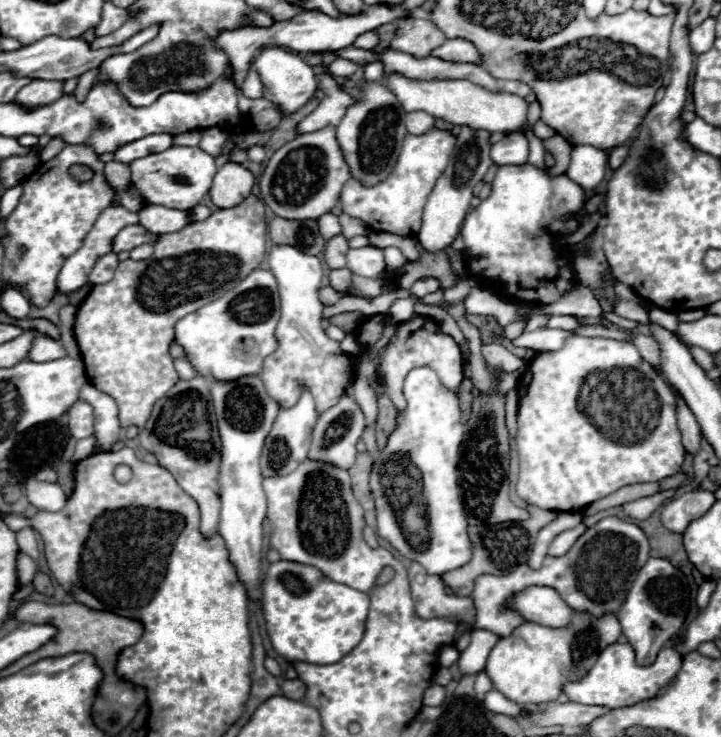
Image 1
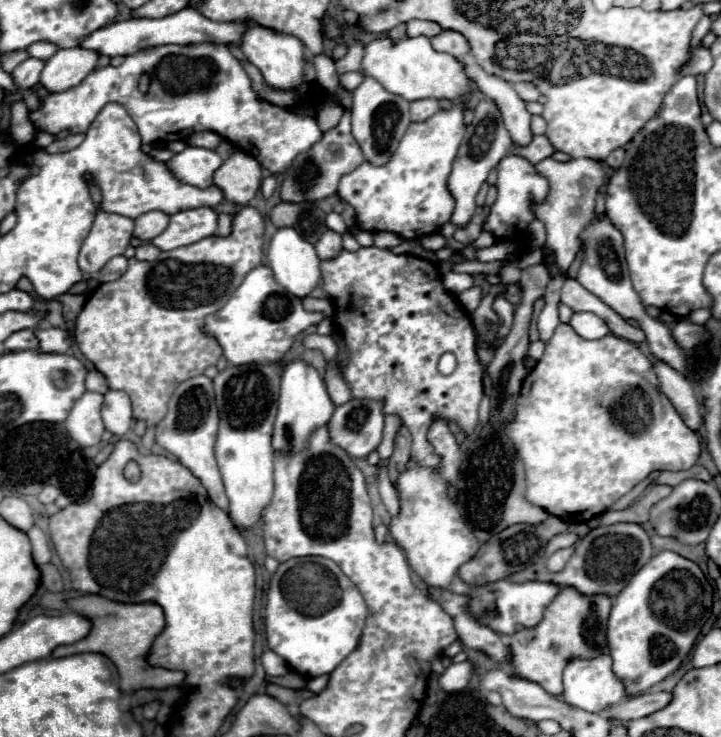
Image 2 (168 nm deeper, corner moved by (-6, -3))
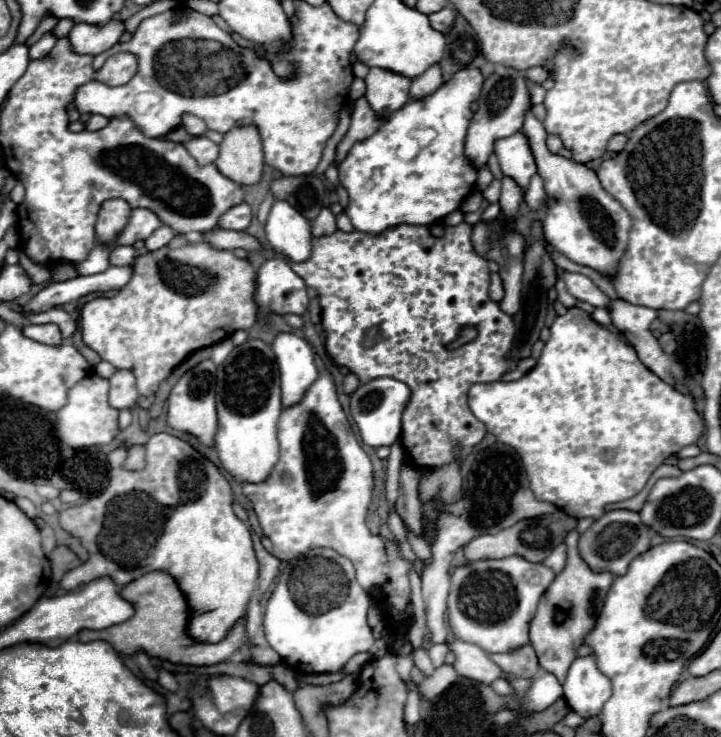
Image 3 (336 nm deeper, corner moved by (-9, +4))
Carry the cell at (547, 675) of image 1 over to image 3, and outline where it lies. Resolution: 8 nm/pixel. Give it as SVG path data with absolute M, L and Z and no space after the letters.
M569 531L565 537L569 565L565 565L563 573L559 573L555 577L553 587L549 587L543 593L541 603L539 603L539 611L529 625L529 641L537 653L539 667L553 673L559 683L565 681L567 669L573 663L573 659L577 657L577 649L579 649L581 641L593 631L597 617L605 605L607 591L615 579L611 573L593 573L581 561L581 557L577 553L577 541L579 541L579 533Z

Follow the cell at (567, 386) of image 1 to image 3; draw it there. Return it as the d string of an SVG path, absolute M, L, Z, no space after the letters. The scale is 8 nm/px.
M573 307L569 309L565 315L559 315L555 319L555 323L551 325L551 337L543 347L543 353L537 361L537 365L523 375L517 381L505 383L505 381L493 381L493 383L481 383L481 385L473 385L469 391L469 409L473 411L473 415L487 427L489 433L493 433L501 443L517 449L517 453L521 455L521 459L525 461L525 471L529 473L529 485L535 493L535 497L539 501L549 501L555 507L559 507L561 511L565 511L569 517L581 519L581 517L593 517L599 519L603 515L605 505L611 503L619 503L625 499L635 497L649 481L651 473L673 453L677 453L679 449L687 447L687 445L695 445L699 443L699 439L703 437L705 431L705 423L703 417L697 413L695 409L695 401L693 397L685 397L683 393L677 393L675 389L669 389L669 385L665 385L655 373L651 373L637 357L633 345L629 345L625 339L621 339L617 333L597 325L585 311Z

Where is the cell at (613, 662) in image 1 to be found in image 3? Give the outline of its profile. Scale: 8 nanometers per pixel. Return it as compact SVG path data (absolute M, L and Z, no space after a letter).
M593 655L577 657L571 663L563 689L569 709L585 719L597 715L611 697L611 681L599 671Z

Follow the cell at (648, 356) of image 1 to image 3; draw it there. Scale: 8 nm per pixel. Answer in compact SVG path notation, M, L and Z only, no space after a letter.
M565 273L565 285L575 299L585 301L593 307L603 307L607 311L611 309L611 299L589 277L581 273Z

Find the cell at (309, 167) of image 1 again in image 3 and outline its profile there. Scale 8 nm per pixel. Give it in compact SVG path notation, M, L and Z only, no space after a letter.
M363 97L357 99L355 107L353 107L353 113L351 113L351 127L349 127L349 131L345 133L345 137L341 139L341 143L335 149L335 165L339 165L347 157L349 149L355 143L361 143L361 141L369 139L379 129L379 125L381 125L381 121L369 109L367 101Z

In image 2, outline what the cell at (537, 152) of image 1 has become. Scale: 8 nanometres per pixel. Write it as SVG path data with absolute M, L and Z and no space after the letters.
M546 158L536 164L536 172L544 176L550 184L550 190L542 202L532 202L530 210L538 220L544 222L546 232L548 232L548 246L556 252L556 264L558 264L558 274L550 278L550 284L546 286L544 292L544 308L538 318L538 332L540 340L548 342L554 334L554 300L560 300L560 288L564 280L568 278L568 268L574 262L578 250L580 250L580 232L588 226L594 214L594 198L598 188L604 184L604 170L600 162L580 158L580 160L570 160L570 162L556 162L552 158Z

